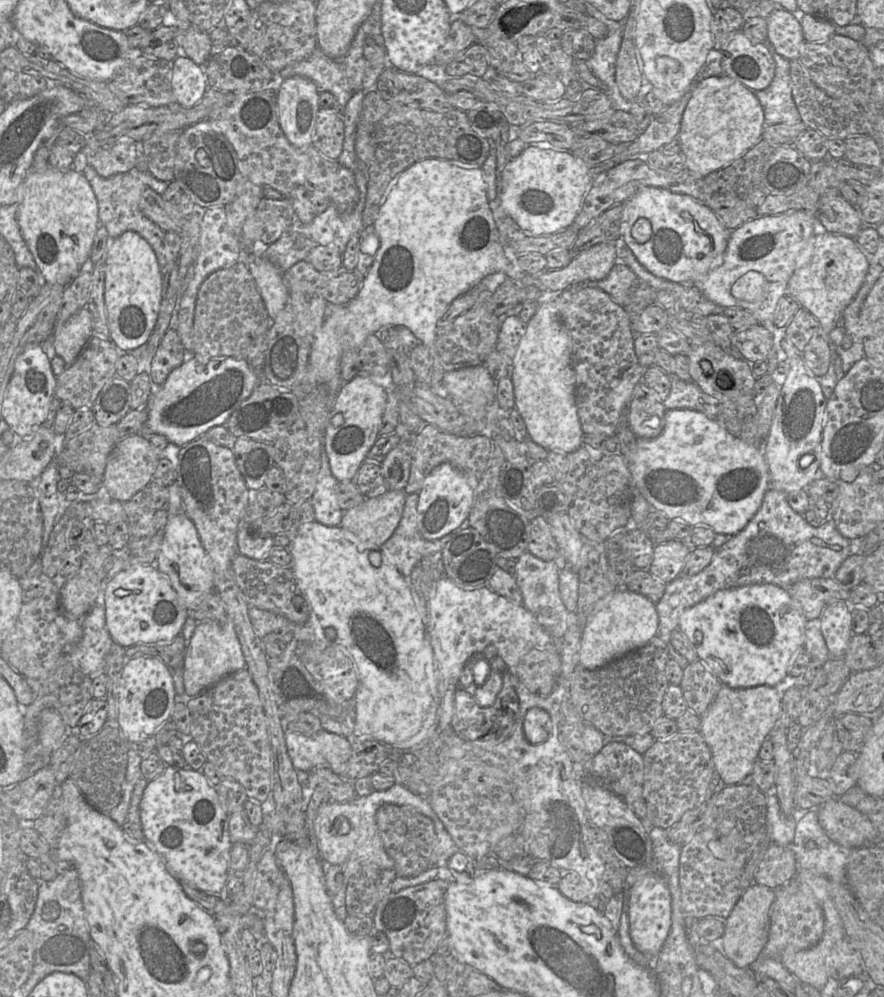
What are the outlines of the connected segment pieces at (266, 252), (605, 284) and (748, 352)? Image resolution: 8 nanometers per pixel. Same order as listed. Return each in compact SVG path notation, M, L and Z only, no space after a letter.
M288 231L270 245L263 242L254 242L252 254L255 257L266 258L282 272L285 272L295 263L305 260L310 251L309 248L295 247L296 236L300 235Z
M615 263L605 278L599 281L589 281L585 287L601 289L616 304L625 307L630 302L632 291L638 281L636 274L627 265Z
M759 324L734 331L733 348L739 357L749 363L767 360L773 345L773 334Z

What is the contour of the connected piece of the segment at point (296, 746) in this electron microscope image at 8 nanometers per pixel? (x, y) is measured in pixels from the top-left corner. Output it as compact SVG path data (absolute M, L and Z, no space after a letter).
M293 731L285 732L288 755L299 773L308 773L319 767L329 767L321 744L314 737Z

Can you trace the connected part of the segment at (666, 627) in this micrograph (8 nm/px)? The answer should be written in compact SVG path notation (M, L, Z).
M770 487L764 494L762 503L743 530L733 535L720 548L715 549L710 564L694 576L678 576L666 584L665 593L655 605L659 625L655 637L660 638L666 646L673 647L670 637L678 629L679 618L687 609L704 601L716 592L753 584L773 584L787 591L792 584L810 578L834 579L841 564L851 553L851 541L843 537L832 520L826 520L819 527L811 526L803 515L795 512L788 504L786 493Z

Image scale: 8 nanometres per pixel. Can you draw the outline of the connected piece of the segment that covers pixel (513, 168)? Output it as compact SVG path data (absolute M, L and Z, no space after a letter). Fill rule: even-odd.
M528 145L505 166L500 199L518 228L530 231L534 236L552 235L573 225L591 181L591 167L571 151Z

